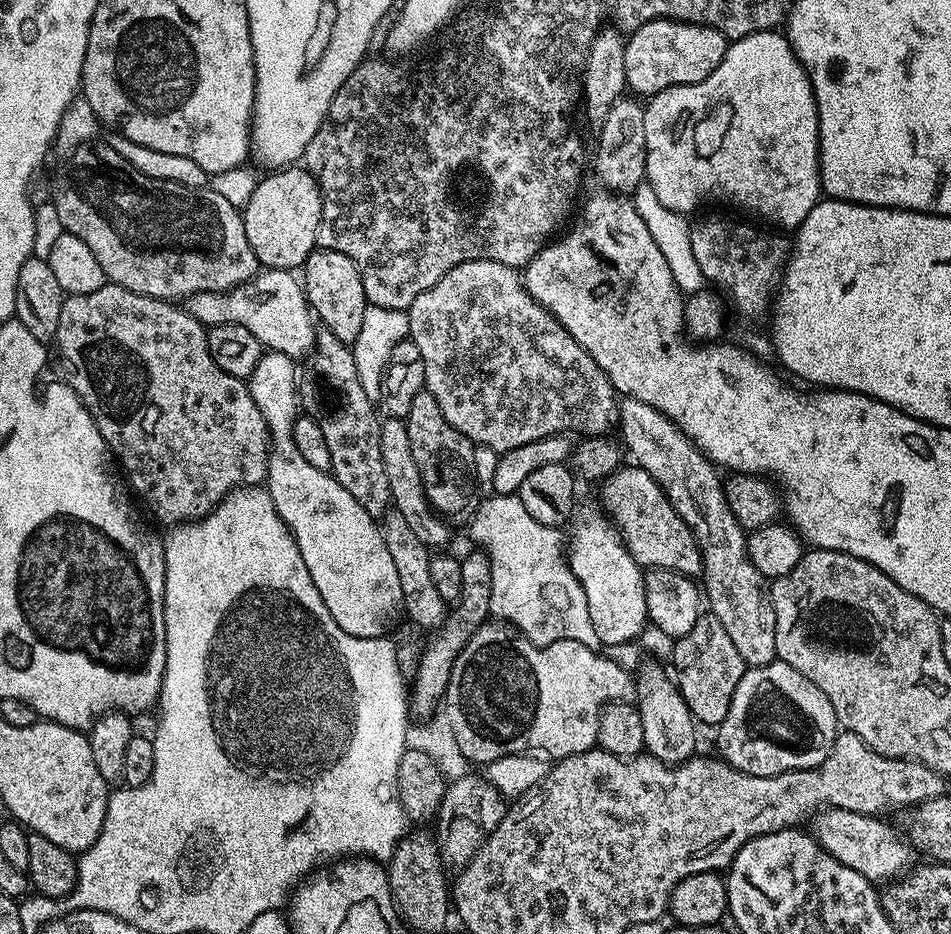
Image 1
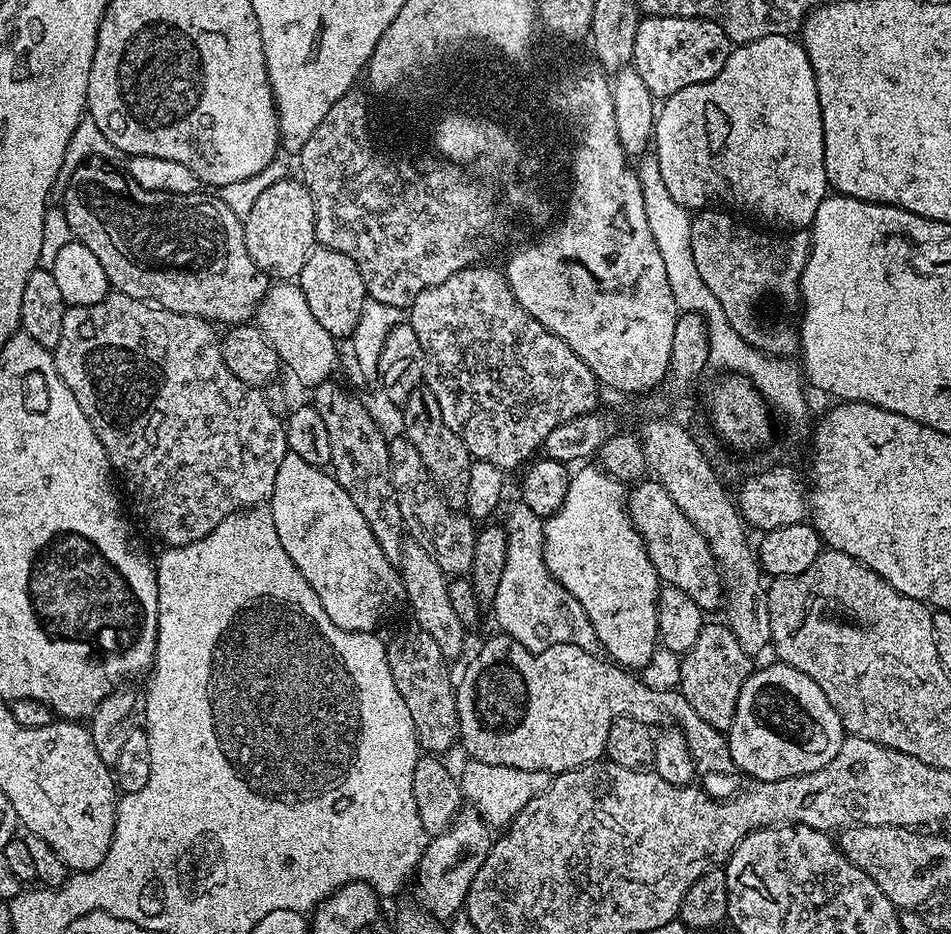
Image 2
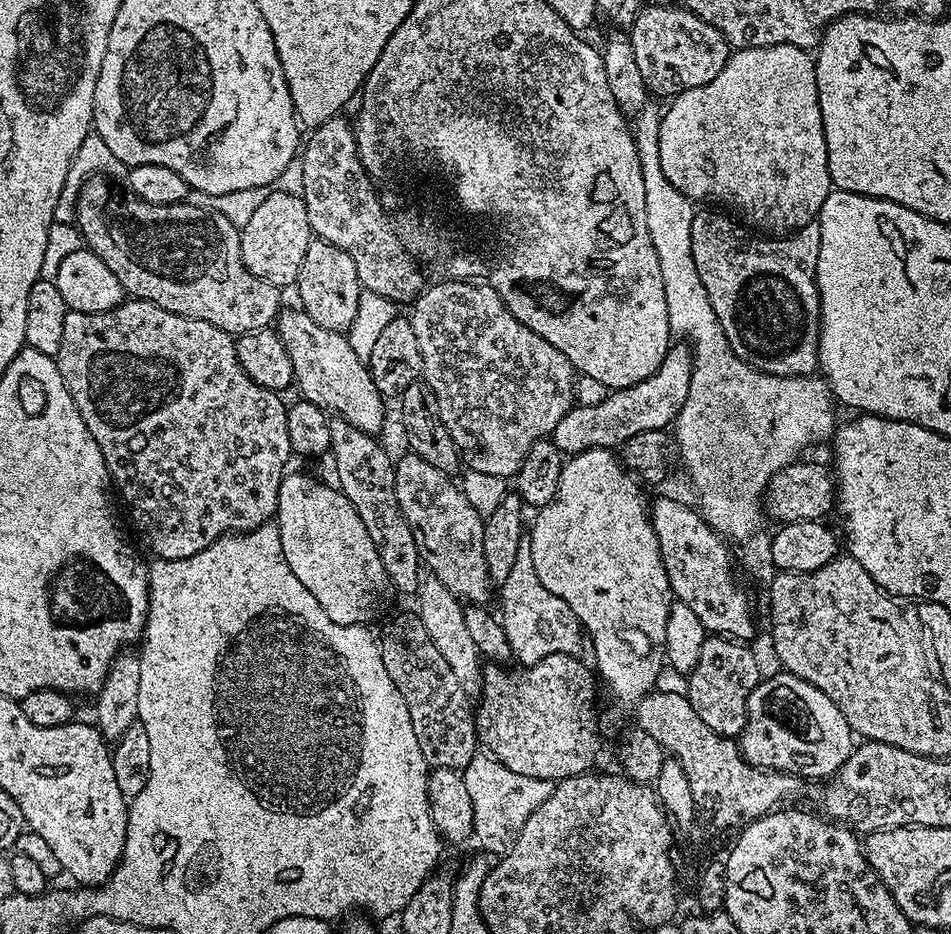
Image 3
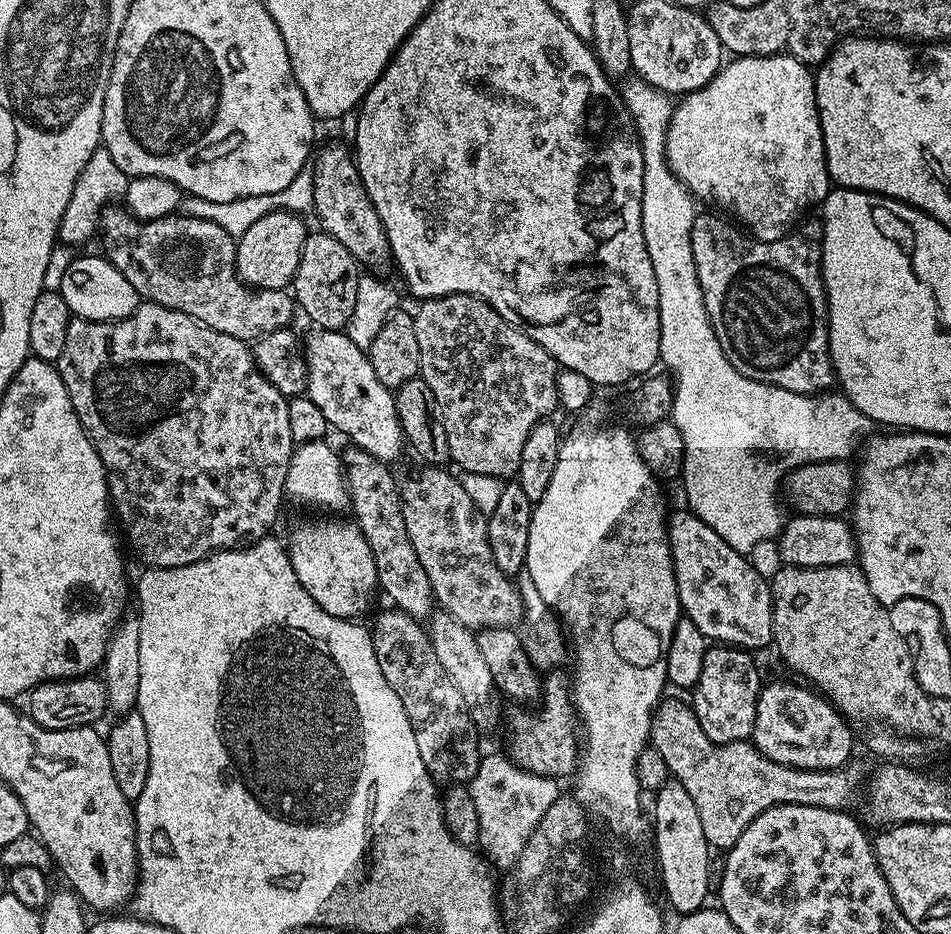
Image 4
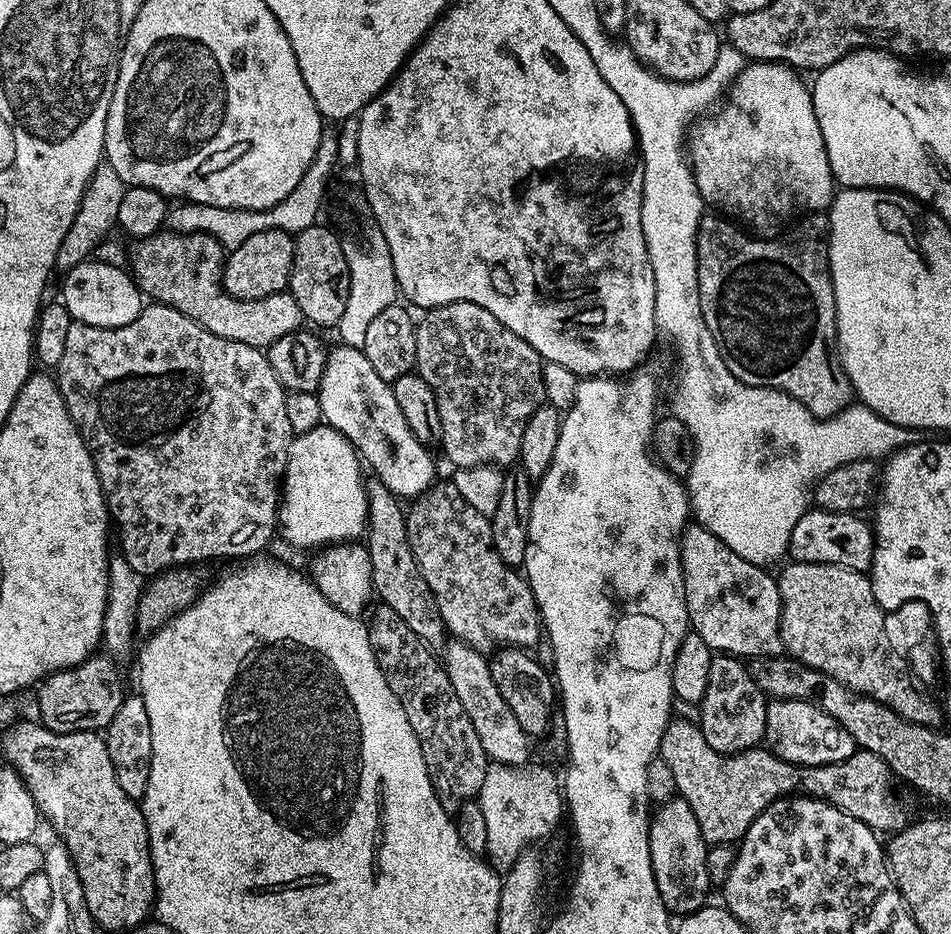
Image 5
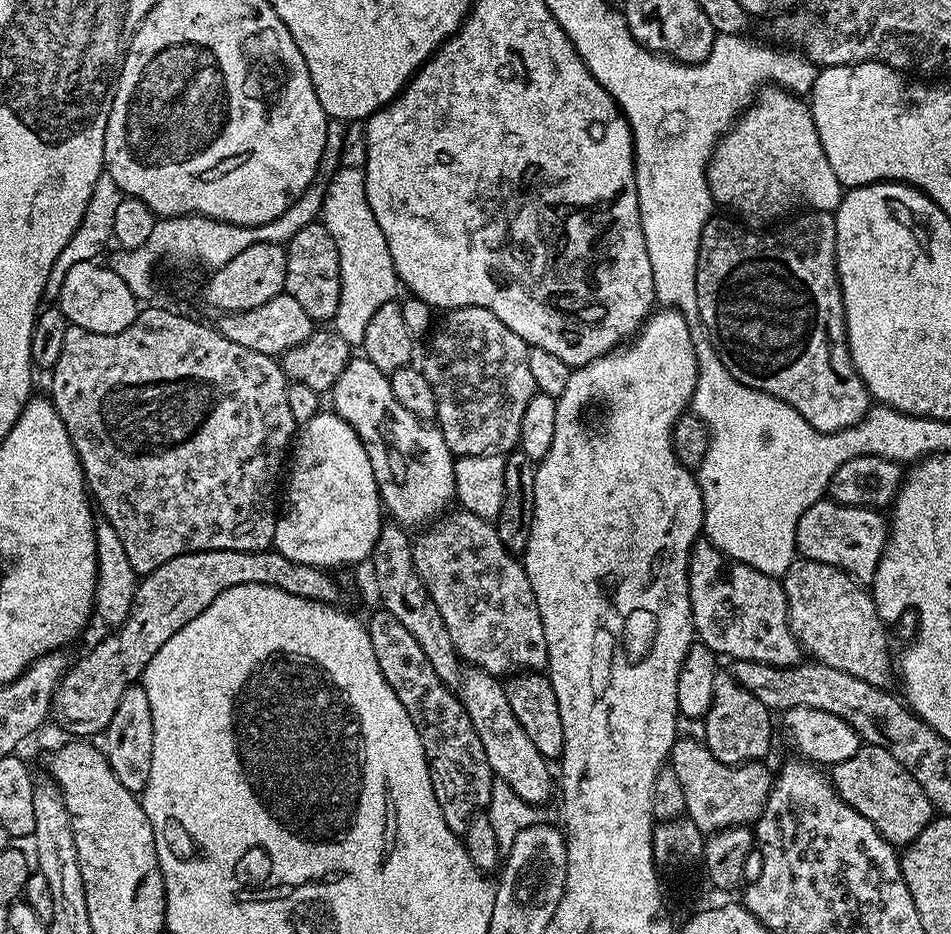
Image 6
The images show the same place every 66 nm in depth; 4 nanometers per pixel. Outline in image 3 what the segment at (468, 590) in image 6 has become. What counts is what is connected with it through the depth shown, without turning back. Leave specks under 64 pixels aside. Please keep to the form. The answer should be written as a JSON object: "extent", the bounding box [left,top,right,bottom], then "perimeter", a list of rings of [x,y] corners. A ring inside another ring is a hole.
{"extent":[394,450,494,605],"perimeter":[[[408,450],[405,453],[401,460],[395,461],[394,494],[398,494],[402,518],[406,518],[410,534],[414,534],[423,567],[436,576],[457,600],[487,605],[487,600],[494,596],[494,582],[488,576],[482,546],[485,517],[470,506],[466,494],[449,473],[430,466],[430,462],[417,452]]]}

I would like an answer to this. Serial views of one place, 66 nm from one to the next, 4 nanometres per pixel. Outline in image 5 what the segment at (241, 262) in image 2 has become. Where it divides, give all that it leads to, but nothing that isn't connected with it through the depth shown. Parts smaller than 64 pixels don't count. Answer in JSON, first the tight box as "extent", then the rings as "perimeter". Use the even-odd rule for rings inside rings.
{"extent":[130,230,305,350],"perimeter":[[[161,230],[143,237],[132,252],[130,275],[149,301],[165,304],[198,322],[210,334],[267,350],[278,338],[297,331],[305,323],[298,302],[279,292],[261,300],[239,300],[224,289],[225,249],[204,232]]]}

